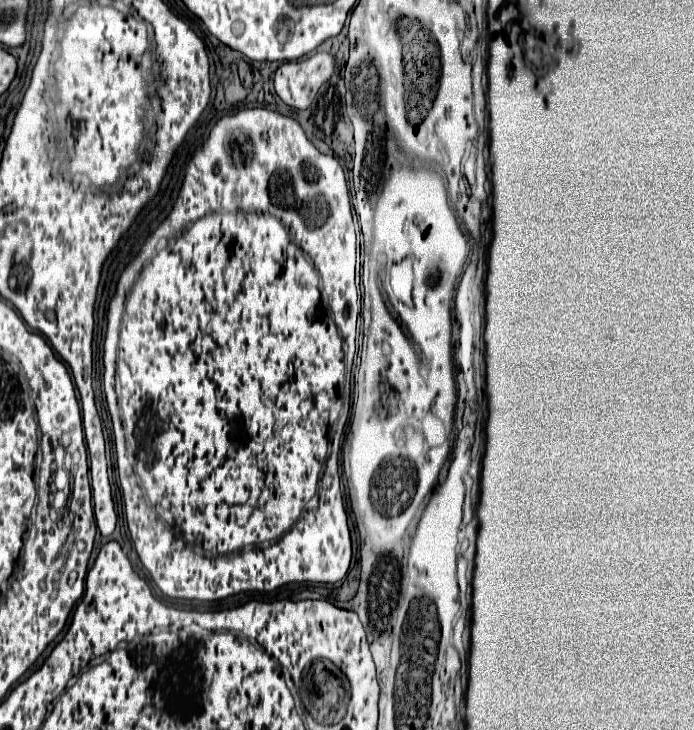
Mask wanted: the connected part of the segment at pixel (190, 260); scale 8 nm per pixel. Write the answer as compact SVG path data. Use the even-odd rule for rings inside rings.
M264 107L244 109L236 114L237 116L235 114L224 116L225 122L219 124L223 120L221 118L211 129L209 140L193 154L191 162L187 164L185 182L183 182L179 200L173 206L173 212L148 237L133 262L121 274L115 298L111 300L109 312L107 312L109 322L107 322L107 336L105 336L105 346L103 346L105 350L103 392L107 396L107 408L113 420L115 448L117 448L117 472L119 472L119 484L123 492L125 516L127 516L131 540L135 544L139 560L151 580L159 586L159 590L169 598L181 598L181 600L221 600L221 598L227 598L231 594L239 594L245 590L271 592L289 582L333 584L345 578L345 574L349 572L349 564L351 564L351 534L349 534L347 512L345 512L344 496L338 474L344 429L350 417L351 387L343 386L350 384L356 351L356 334L361 330L361 322L359 322L361 296L359 296L359 280L357 280L357 234L355 234L353 216L351 216L349 188L347 188L345 174L343 174L339 160L333 156L321 154L307 140L303 128L293 118L281 116L279 112L269 112ZM229 116L235 116L235 128L231 128ZM238 126L251 142L253 150L249 156L242 156L240 150L237 150L238 143L232 134L237 134ZM295 204L311 204L311 228L305 224ZM145 496L155 508L147 502ZM313 496L317 496L317 506L309 508L307 502ZM159 516L165 522L169 522L169 526L179 530L179 534L185 540L179 538L173 528L167 528L167 524L159 520ZM193 548L199 548L203 552L211 552L217 556L211 556L211 554L203 556L195 552Z

